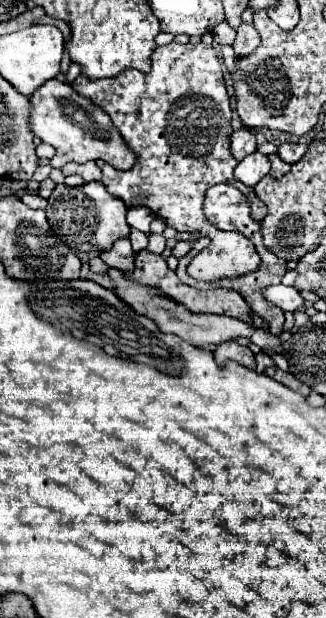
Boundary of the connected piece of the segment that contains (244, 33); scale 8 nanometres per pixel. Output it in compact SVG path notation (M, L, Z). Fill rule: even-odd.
M242 23L240 29L236 29L236 41L232 43L232 49L238 57L252 53L260 43L260 35L256 33L256 29L250 23Z

